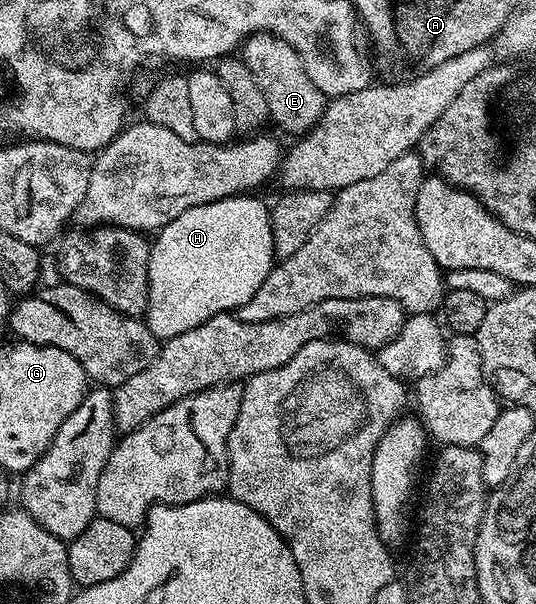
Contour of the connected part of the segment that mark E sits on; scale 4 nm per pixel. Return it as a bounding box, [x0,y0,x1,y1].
[240,31,328,137]

